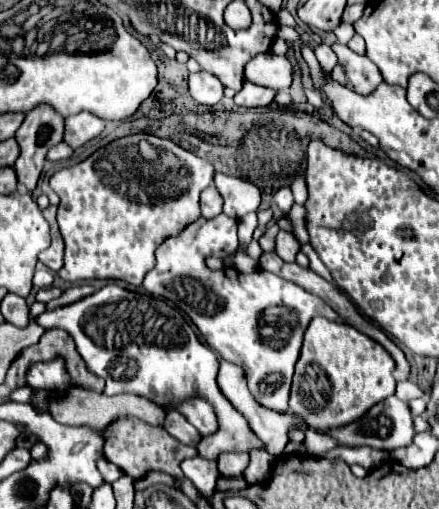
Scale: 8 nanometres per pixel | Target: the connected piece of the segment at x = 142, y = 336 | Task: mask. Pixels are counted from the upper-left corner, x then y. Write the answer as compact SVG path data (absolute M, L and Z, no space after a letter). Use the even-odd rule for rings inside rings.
M108 283L82 301L42 313L36 323L40 323L44 329L60 327L72 335L86 369L106 381L106 395L132 393L162 407L178 405L190 397L206 397L206 401L214 405L218 431L201 438L196 446L198 456L216 461L224 451L250 453L252 449L266 449L266 445L262 445L262 441L258 441L258 437L252 433L246 419L220 393L216 385L216 353L198 341L184 315L166 301L136 295L116 283ZM124 335L128 337L126 347Z

